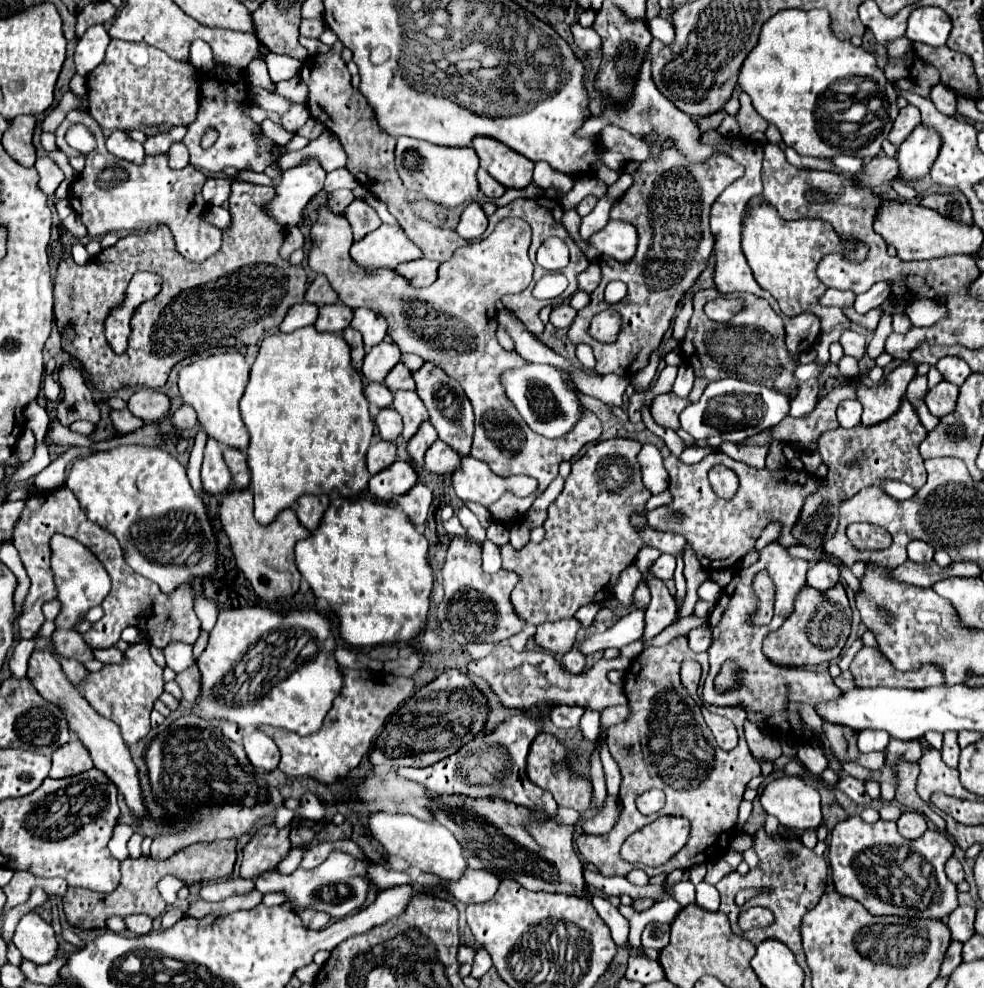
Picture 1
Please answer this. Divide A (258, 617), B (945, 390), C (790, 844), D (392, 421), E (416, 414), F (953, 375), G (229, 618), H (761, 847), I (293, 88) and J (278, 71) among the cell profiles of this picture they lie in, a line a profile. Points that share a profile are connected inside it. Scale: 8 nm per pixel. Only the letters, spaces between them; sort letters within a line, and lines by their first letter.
A G
B
C H
D
E
F
I
J

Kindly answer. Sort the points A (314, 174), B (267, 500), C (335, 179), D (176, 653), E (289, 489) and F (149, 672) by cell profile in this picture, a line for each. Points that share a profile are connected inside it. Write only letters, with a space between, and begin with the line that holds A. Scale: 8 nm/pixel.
A
B E
C
D
F

